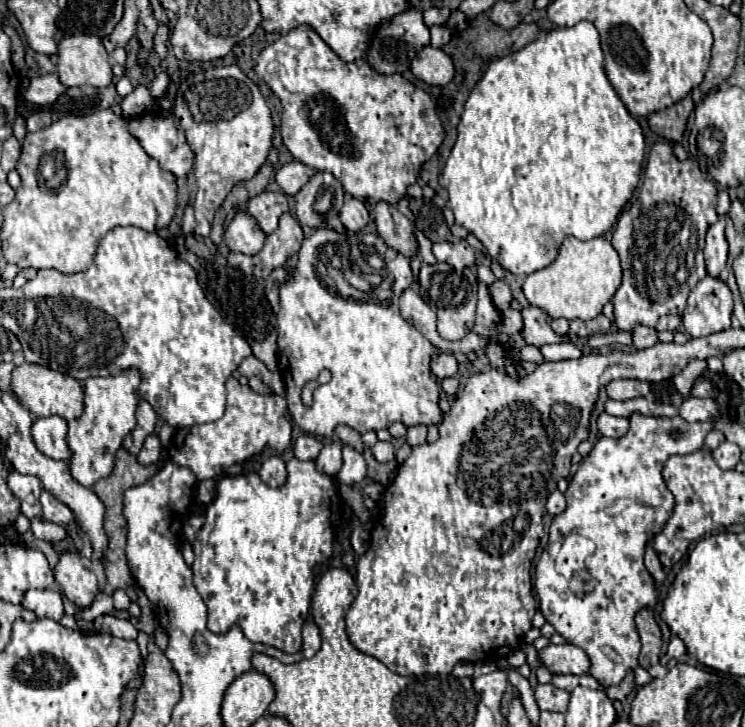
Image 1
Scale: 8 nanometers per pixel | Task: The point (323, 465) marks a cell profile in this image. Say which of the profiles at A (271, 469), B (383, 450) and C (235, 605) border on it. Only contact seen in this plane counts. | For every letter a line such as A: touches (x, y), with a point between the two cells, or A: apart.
A: apart
B: apart
C: touches (321, 471)

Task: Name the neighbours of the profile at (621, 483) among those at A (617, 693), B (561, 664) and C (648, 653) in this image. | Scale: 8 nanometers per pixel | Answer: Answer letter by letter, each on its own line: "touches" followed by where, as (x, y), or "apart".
A: touches (622, 679)
B: touches (584, 651)
C: touches (638, 632)

